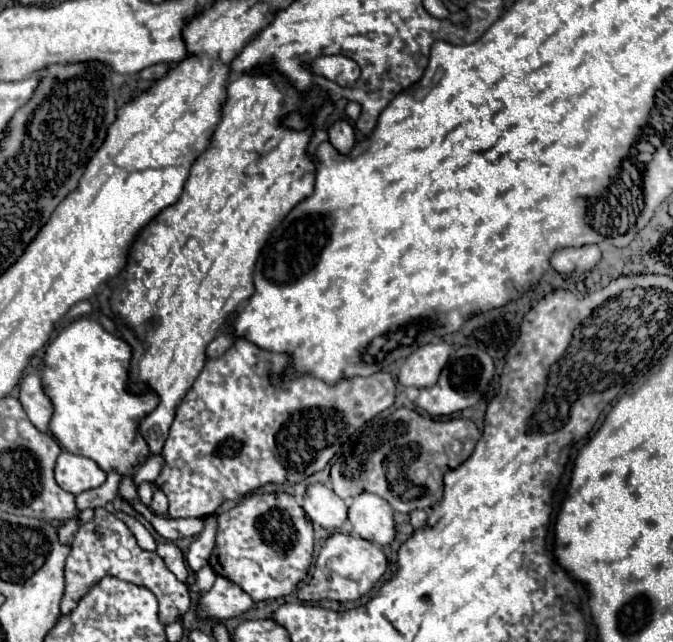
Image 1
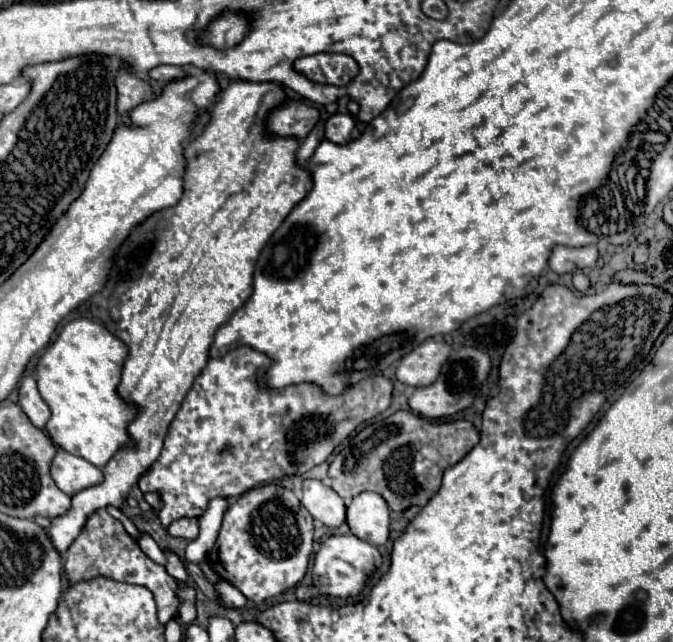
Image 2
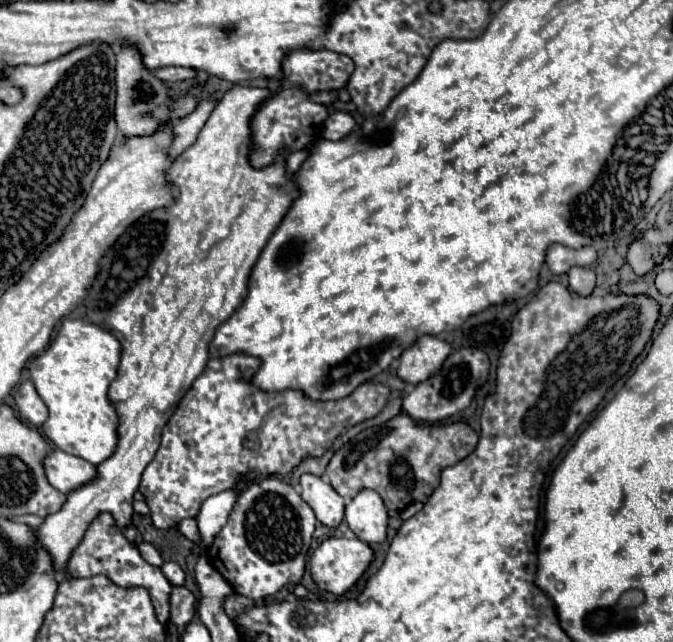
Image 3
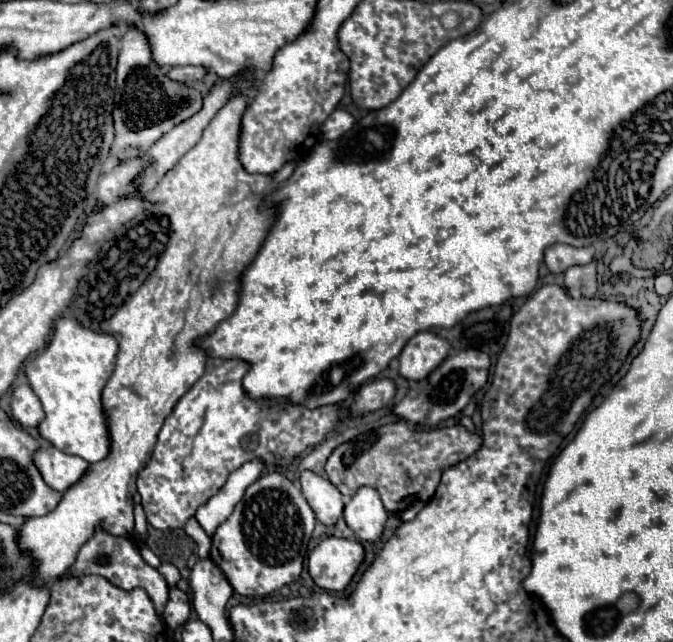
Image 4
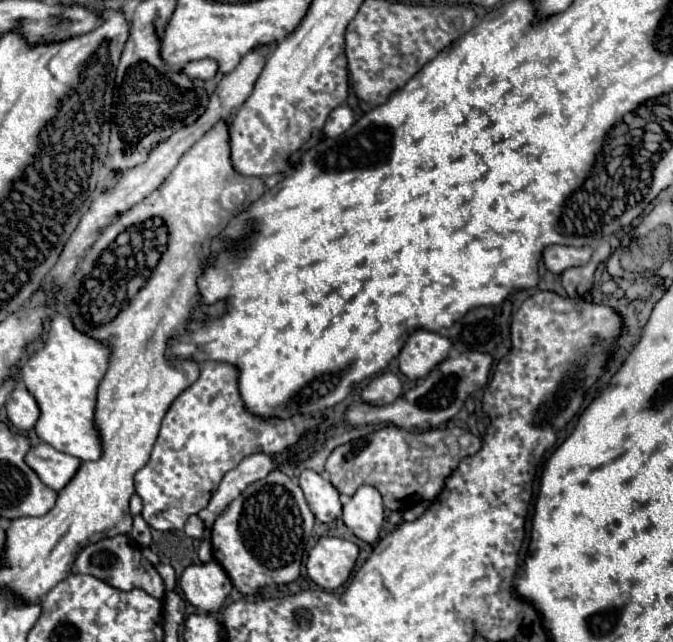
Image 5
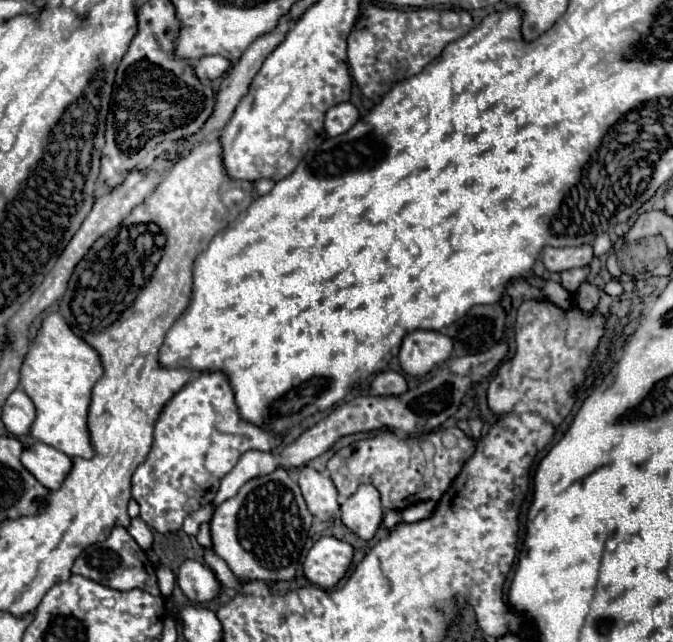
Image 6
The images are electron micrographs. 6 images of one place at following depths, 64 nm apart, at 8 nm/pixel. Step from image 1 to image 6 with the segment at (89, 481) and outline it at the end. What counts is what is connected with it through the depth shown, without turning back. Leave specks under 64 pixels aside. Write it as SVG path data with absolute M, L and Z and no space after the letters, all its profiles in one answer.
M34 442L32 446L28 446L22 452L20 462L48 490L56 490L56 486L64 482L68 470L72 468L72 460L64 452L42 442Z

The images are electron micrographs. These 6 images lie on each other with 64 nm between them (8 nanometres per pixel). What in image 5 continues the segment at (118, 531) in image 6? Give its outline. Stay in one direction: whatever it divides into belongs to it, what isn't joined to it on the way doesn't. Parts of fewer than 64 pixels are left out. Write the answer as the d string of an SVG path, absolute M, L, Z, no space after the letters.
M118 534L114 538L104 538L100 542L88 544L76 558L74 574L90 574L98 580L104 580L106 584L118 588L118 590L134 590L140 588L144 592L148 592L150 596L162 600L164 598L164 582L160 578L160 574L156 572L156 568L142 556L140 546L132 540L132 536L126 534Z

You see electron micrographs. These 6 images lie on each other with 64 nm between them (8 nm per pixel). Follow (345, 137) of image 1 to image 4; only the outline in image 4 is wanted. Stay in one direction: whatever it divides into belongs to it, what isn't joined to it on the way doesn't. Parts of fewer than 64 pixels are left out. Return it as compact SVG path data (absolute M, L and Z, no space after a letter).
M338 108L338 110L334 110L334 112L330 114L330 118L324 122L322 134L324 134L324 138L328 138L328 140L336 140L336 138L340 138L344 132L348 132L352 126L354 126L352 114L346 112L346 110L342 110L342 108Z

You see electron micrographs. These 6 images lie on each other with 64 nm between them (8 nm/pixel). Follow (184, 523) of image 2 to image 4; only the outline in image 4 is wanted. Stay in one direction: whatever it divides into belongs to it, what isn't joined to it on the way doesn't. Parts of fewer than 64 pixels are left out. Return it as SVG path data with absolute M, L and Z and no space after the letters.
M190 518L188 522L186 522L186 534L198 544L198 548L200 548L200 558L208 558L208 554L210 554L210 536L202 530L202 526L198 524L198 520L196 518Z

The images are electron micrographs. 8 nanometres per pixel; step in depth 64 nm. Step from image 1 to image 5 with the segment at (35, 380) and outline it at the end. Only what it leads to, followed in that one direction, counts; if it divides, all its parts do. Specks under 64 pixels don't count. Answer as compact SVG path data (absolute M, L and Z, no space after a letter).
M16 386L14 392L10 394L6 402L6 416L8 416L8 422L18 430L34 428L40 416L40 408L24 386Z

